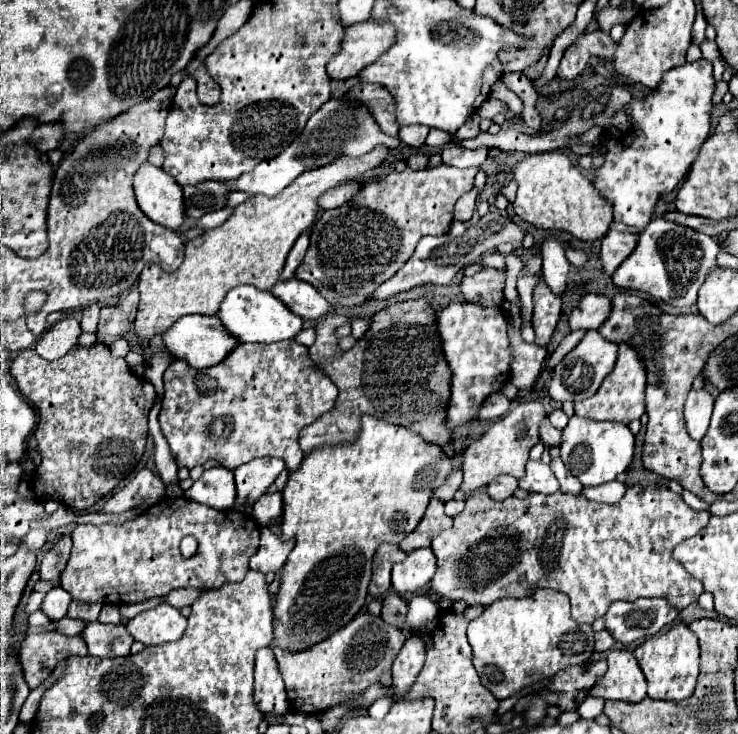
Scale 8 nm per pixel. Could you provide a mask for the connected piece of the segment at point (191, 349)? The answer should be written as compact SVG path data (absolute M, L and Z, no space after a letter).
M184 316L176 324L172 324L172 328L164 334L164 344L170 350L170 354L202 370L220 364L240 342L232 334L228 334L228 330L216 316Z

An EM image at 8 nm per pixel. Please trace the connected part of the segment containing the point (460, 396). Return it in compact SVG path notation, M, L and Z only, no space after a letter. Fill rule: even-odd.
M452 300L446 308L436 312L436 326L444 360L452 372L446 424L454 430L472 422L478 416L482 402L490 394L500 392L510 380L512 348L508 340L508 318L504 308L486 308L480 304Z

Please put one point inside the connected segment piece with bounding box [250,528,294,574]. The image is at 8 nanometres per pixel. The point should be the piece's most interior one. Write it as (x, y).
(272, 554)

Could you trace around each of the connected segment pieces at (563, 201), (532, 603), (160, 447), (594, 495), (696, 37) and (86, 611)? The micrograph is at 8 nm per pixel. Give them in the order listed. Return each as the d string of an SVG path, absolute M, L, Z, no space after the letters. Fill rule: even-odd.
M562 152L526 154L514 164L512 178L518 182L518 196L514 200L514 212L528 224L544 230L562 230L582 242L594 242L602 238L612 224L612 206L600 194L582 172L570 164Z
M536 588L532 596L522 600L502 598L486 606L484 616L470 622L468 642L482 684L498 700L510 698L524 686L550 678L568 666L586 664L594 654L592 626L574 622L568 596L548 588Z
M154 406L150 410L150 434L154 438L154 448L156 448L156 456L154 456L154 464L156 464L156 472L162 478L162 482L168 484L178 484L178 466L174 462L174 456L170 454L168 442L160 430L158 424L158 415L160 406Z
M606 482L602 486L590 486L582 490L582 496L594 500L594 502L604 502L604 504L616 504L626 492L626 484L620 482Z
M697 12L692 28L692 40L694 44L700 45L705 40L707 26L708 23L703 12Z
M72 602L68 610L68 618L82 618L88 622L98 620L98 614L102 610L100 602Z

